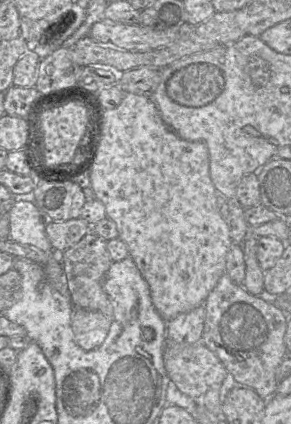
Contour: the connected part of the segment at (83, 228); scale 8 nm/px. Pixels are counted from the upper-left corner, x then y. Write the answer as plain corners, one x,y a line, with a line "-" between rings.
82,218
67,221
46,221
45,232
52,248
63,253
78,243
89,231
91,226

